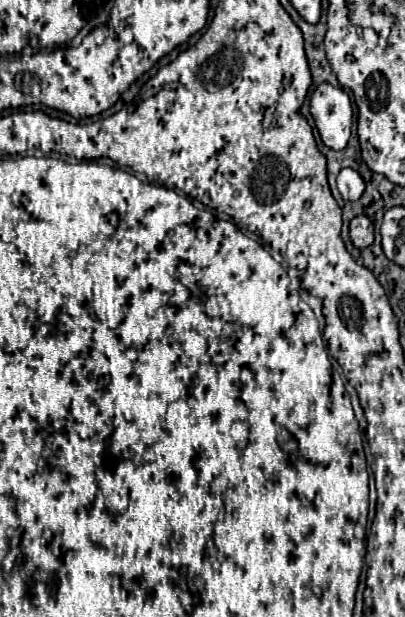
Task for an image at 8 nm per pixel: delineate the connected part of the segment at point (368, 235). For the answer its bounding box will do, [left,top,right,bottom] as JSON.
[350,216,374,248]

